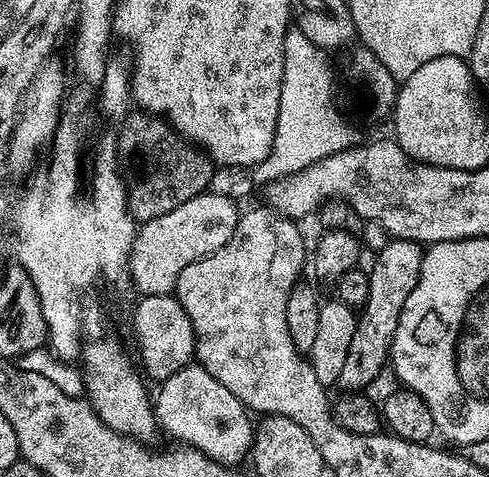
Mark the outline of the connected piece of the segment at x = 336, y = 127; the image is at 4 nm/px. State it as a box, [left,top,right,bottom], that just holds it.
[251,26,354,186]

